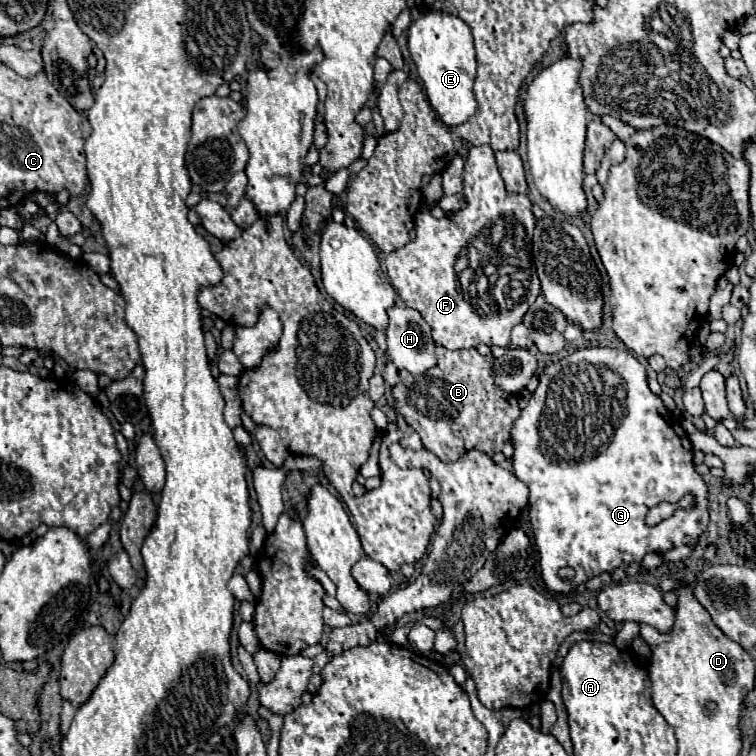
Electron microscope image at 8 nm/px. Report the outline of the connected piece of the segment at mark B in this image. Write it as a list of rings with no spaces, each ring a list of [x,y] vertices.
[[[436,344],[436,366],[432,370],[420,376],[412,376],[410,372],[400,370],[400,382],[392,388],[394,408],[420,434],[422,444],[444,462],[456,462],[470,448],[480,448],[492,456],[500,452],[502,446],[510,440],[512,426],[520,418],[518,396],[500,392],[500,388],[496,388],[492,380],[492,360],[492,356],[478,354],[476,348],[450,352],[444,346]]]

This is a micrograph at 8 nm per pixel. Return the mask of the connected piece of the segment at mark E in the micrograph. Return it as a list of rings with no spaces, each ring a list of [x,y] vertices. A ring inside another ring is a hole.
[[[422,12],[408,28],[410,56],[422,78],[428,102],[448,126],[464,124],[476,110],[472,84],[476,78],[476,52],[470,26],[446,12]]]

